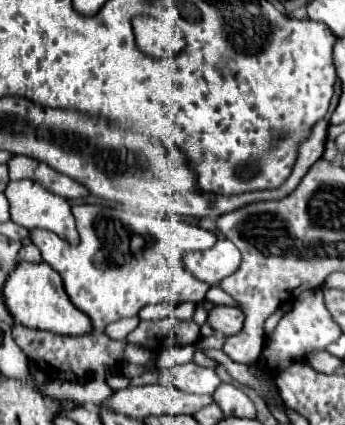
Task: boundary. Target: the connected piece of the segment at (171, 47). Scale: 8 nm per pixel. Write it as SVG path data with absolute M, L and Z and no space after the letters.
M150 16L132 20L134 36L140 52L150 58L172 58L184 48L184 34L176 24L166 24Z

